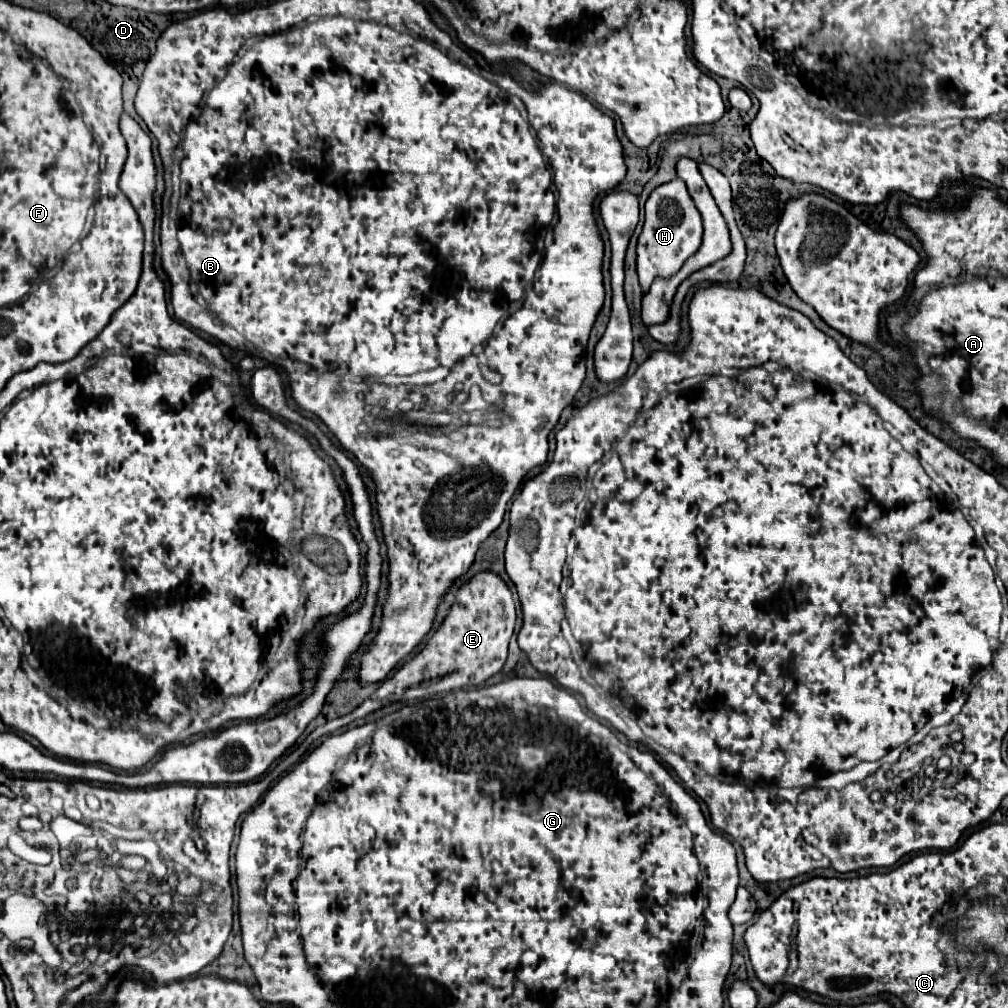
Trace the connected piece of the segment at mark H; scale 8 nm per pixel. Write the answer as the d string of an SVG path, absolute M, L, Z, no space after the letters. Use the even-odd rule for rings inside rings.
M672 179L652 191L644 205L644 225L636 243L636 273L642 293L646 293L656 277L670 277L678 273L684 261L702 245L702 215L682 179Z

